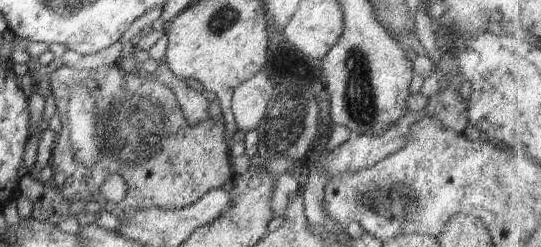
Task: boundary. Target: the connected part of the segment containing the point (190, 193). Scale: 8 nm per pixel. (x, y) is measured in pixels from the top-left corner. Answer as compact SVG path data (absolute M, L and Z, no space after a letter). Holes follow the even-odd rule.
M117 64L85 71L75 71L72 67L62 66L51 73L50 80L51 91L55 95L56 108L59 111L57 114L60 116L62 128L57 146L52 149L49 163L55 171L61 171L65 175L65 182L59 187L59 190L69 202L99 202L101 211L109 212L117 215L121 220L126 220L139 210L146 210L150 207L170 210L184 208L199 201L205 193L212 189L228 188L234 173L233 158L229 153L224 135L224 113L218 97L201 82L193 78L185 79L191 89L198 91L208 101L209 117L203 123L193 127L188 124L183 110L174 96L174 91L169 86L161 84L158 80L128 74ZM75 86L83 86L91 91L96 109L95 118L98 124L98 138L102 152L100 153L100 160L89 167L75 159L74 149L71 145L67 108L70 90ZM112 174L119 174L127 186L125 197L118 202L108 202L99 193L99 187L103 181Z

